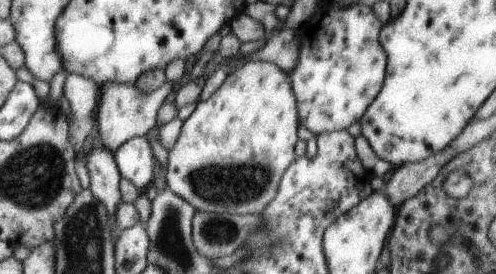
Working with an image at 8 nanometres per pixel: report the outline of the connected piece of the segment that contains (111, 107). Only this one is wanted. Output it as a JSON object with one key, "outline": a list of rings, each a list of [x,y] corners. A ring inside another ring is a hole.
{"outline":[[[107,82],[99,87],[101,94],[98,97],[98,106],[95,110],[96,126],[99,132],[98,142],[103,148],[107,148],[111,154],[115,154],[124,142],[139,136],[146,136],[147,132],[155,126],[157,114],[169,92],[173,90],[174,83],[167,82],[153,92],[141,92],[137,85],[115,84]]]}

